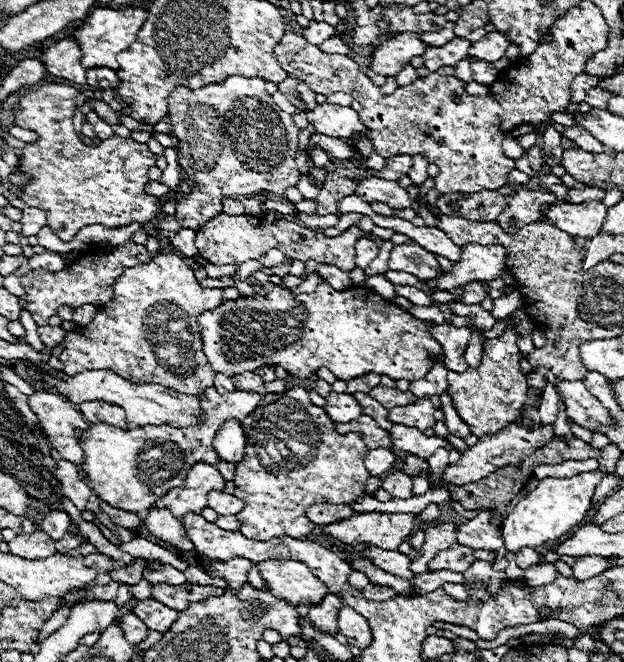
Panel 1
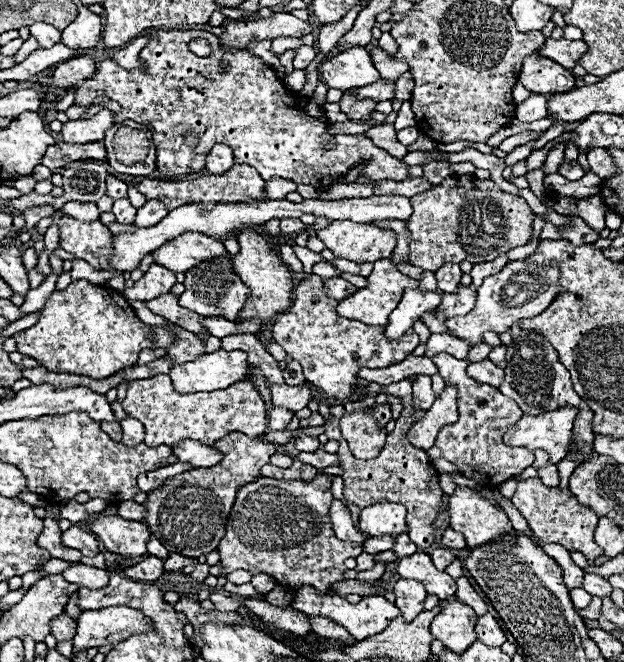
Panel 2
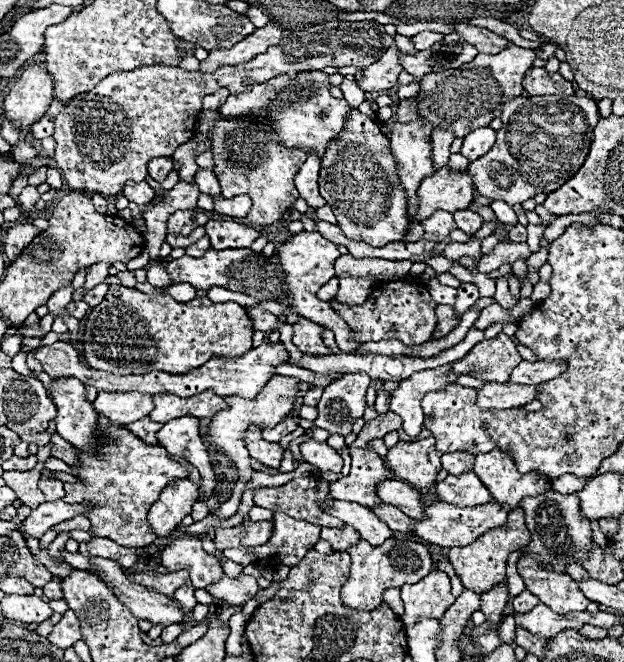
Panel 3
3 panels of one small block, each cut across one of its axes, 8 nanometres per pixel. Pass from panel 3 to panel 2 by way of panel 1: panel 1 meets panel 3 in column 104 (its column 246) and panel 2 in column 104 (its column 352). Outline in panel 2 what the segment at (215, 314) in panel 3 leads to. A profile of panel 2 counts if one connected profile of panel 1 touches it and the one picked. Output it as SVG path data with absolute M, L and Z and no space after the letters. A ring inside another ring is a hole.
M76 280L66 290L52 292L44 308L38 310L38 322L28 330L16 332L12 338L16 340L16 352L38 360L40 366L52 372L68 372L94 380L108 378L136 364L144 348L170 346L174 340L166 328L144 326L120 292L86 280ZM150 330L156 332L154 340L146 338Z

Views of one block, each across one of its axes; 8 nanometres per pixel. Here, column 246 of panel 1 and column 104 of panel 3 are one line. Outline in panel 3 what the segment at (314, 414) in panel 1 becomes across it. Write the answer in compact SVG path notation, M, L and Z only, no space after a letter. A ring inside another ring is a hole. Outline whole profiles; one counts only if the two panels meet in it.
M98 414L98 436L104 440L96 452L82 452L76 448L78 462L72 468L72 476L78 478L78 482L64 484L66 496L62 500L68 500L68 504L92 504L92 512L84 514L90 520L90 534L92 536L108 536L110 540L116 540L120 546L132 546L132 548L144 548L152 544L158 536L152 532L148 524L148 508L156 502L162 488L172 480L182 480L188 476L186 468L182 468L178 462L168 458L168 452L158 444L144 444L138 436L134 436L126 426L120 428L120 424L112 424L108 418Z

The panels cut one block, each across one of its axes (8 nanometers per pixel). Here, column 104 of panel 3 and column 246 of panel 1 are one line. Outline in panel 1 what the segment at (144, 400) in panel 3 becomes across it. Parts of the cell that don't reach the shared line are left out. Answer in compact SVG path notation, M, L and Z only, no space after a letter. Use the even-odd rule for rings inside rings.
M208 388L204 394L200 394L200 398L202 416L200 424L196 426L172 428L146 424L134 430L120 430L102 422L94 422L88 430L76 430L76 436L80 438L80 446L84 450L80 472L88 478L90 490L114 508L126 512L146 512L168 490L184 484L186 472L188 468L192 468L192 464L196 464L196 460L208 460L208 464L216 464L218 456L212 448L216 432L228 420L242 422L250 412L256 410L264 394L242 390L218 394L216 388Z

